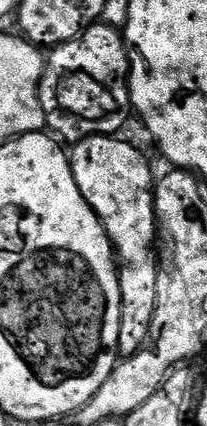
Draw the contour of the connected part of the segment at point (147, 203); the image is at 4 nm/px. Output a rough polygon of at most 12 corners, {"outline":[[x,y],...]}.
{"outline":[[120,135],[70,149],[72,181],[112,240],[117,354],[158,303],[152,165]]}

